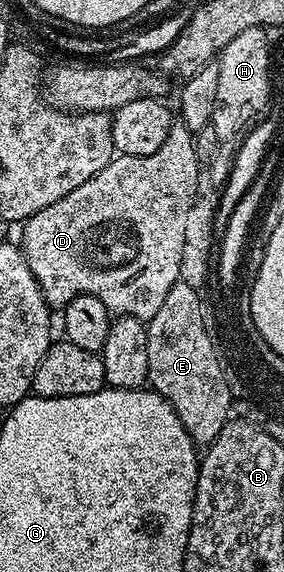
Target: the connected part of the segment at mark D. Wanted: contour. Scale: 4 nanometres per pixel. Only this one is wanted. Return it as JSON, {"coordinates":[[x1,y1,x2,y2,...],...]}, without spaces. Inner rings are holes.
{"coordinates":[[175,121,172,122,169,129,169,137,165,137,165,145,161,145,161,149,157,149,157,153,149,153,145,157,119,155,112,158,111,163,105,165,105,169,101,169,101,173,89,177,89,181,85,181,85,185,77,185,77,189,73,189,73,193,61,197,61,201,53,201,53,205,49,205,35,215,28,217,22,224,23,243,21,242,21,250,23,256,27,258,27,264,33,277,43,290,48,307,62,309,67,306,69,301,73,301,73,297,92,295,97,297,97,301,101,301,101,305,105,305,105,309,111,312,112,316,128,315,144,321,155,318,157,309,161,309,161,304,165,302,165,293,169,293,169,289,180,278,182,246,185,233,189,229,187,214,190,213,191,202,194,201,195,194,199,191,199,167,201,167,201,160,195,152,195,135,182,121]]}

